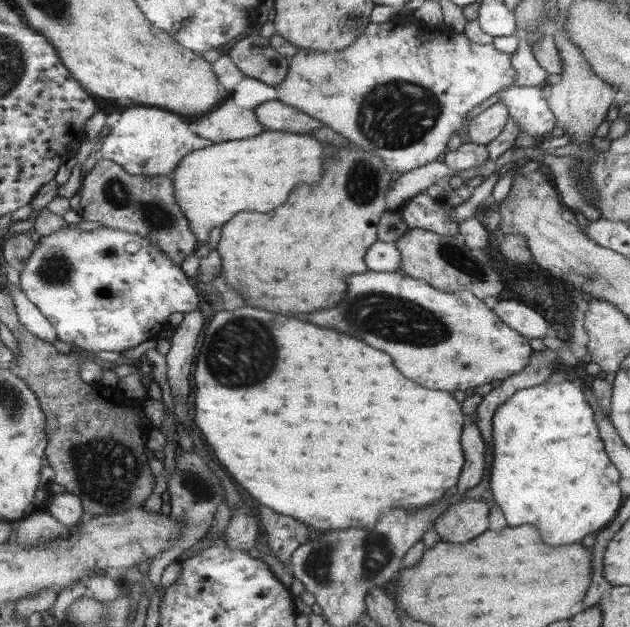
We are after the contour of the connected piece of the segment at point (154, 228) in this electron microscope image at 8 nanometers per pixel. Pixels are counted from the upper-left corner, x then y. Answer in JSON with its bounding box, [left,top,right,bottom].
[79,158,200,265]

